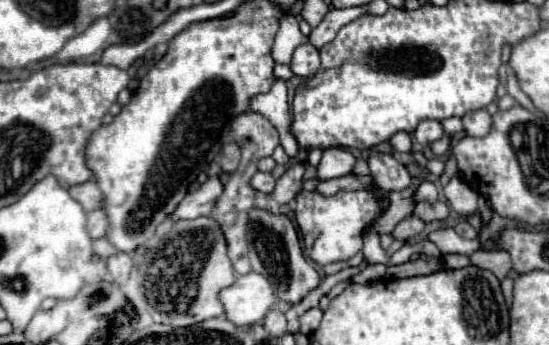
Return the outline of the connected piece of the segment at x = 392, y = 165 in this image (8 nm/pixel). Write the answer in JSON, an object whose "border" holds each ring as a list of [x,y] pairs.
{"border":[[[375,153],[367,159],[367,165],[369,165],[373,181],[385,191],[399,191],[409,187],[411,183],[409,169],[403,163],[395,161],[391,155]]]}

